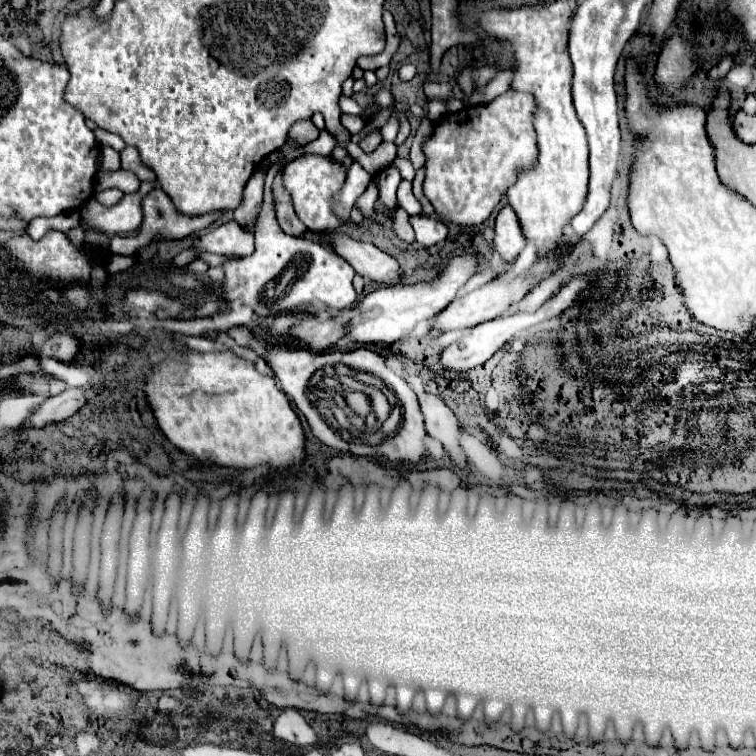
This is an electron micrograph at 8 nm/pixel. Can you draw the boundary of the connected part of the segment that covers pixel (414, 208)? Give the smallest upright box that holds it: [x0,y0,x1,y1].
[397,181,421,215]

